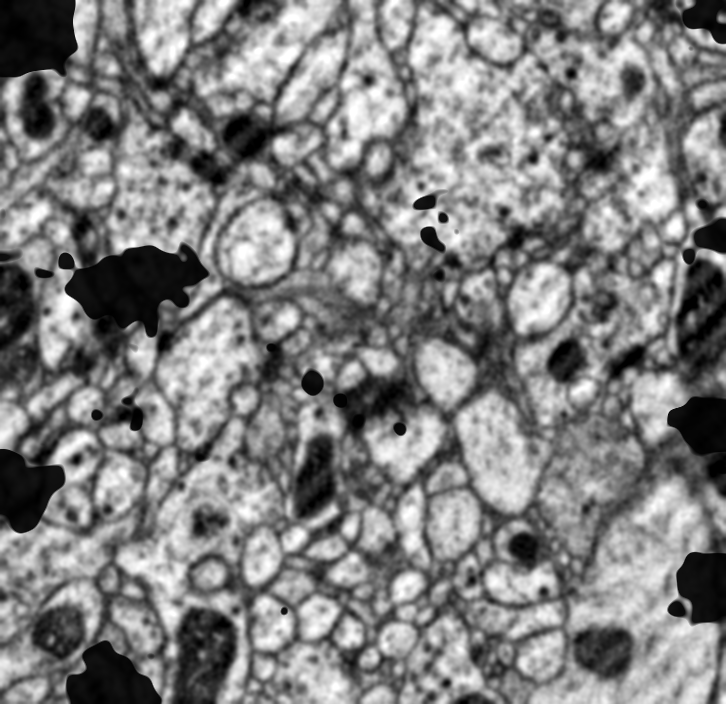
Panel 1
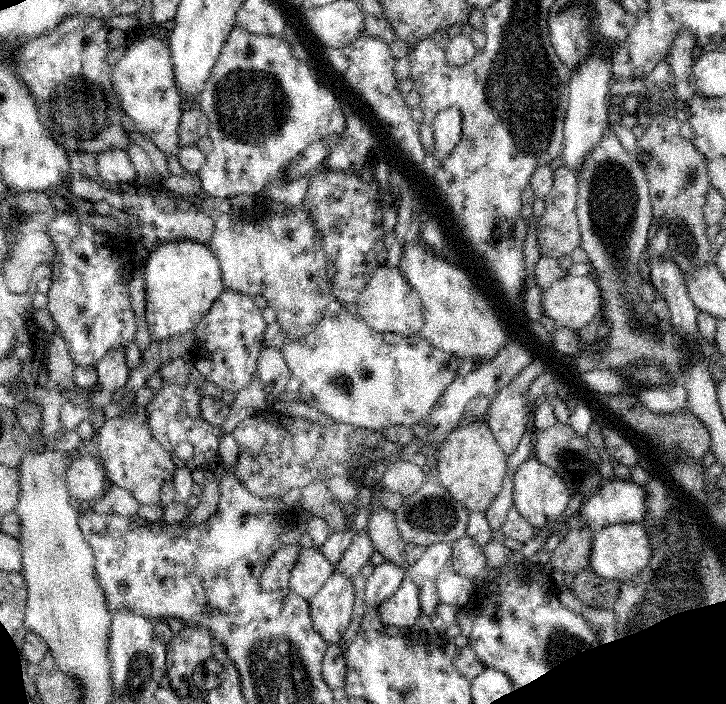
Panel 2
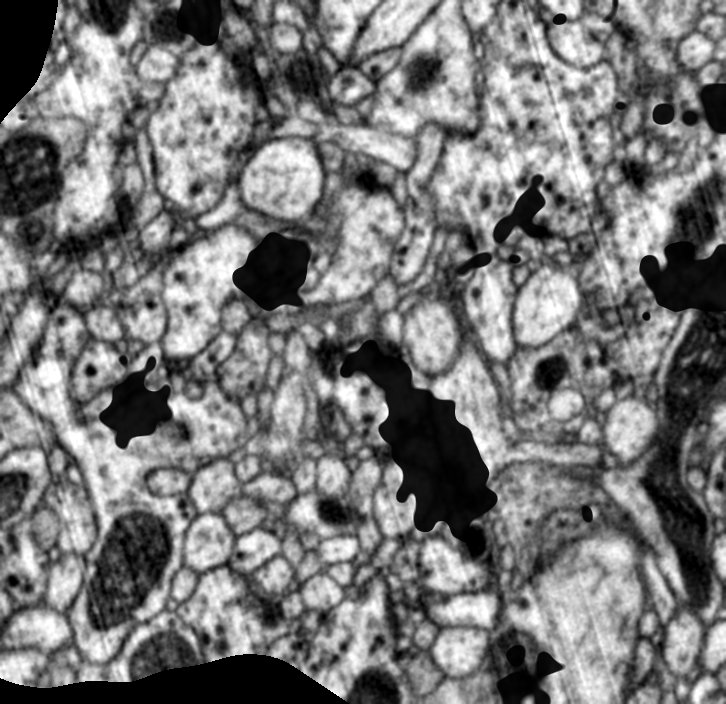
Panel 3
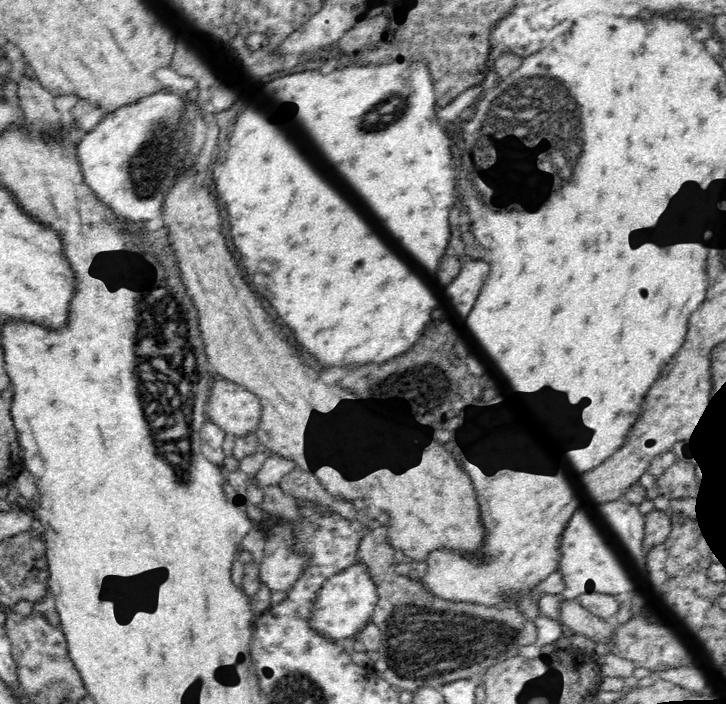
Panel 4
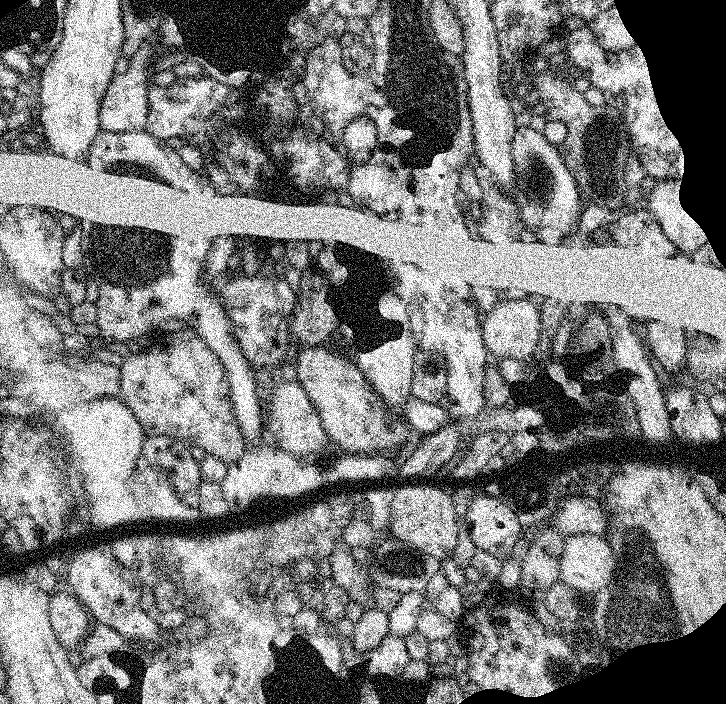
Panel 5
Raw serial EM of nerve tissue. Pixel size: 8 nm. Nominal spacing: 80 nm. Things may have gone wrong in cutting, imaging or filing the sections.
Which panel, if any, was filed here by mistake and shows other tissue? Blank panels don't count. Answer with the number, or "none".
4

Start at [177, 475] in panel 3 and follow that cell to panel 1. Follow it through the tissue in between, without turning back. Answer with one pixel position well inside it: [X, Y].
[211, 574]

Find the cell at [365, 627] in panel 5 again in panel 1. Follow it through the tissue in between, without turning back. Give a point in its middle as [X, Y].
[319, 616]

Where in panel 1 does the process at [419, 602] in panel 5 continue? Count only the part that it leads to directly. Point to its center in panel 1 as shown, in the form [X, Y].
[407, 587]

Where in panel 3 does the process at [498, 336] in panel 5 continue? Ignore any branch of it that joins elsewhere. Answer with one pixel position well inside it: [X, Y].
[630, 428]

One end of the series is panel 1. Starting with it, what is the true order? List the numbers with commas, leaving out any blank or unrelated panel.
1, 3, 2, 5

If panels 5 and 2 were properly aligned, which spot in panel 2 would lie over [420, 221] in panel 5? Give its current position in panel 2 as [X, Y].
[481, 217]

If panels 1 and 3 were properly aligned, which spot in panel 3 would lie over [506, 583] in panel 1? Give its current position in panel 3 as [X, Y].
[441, 571]

